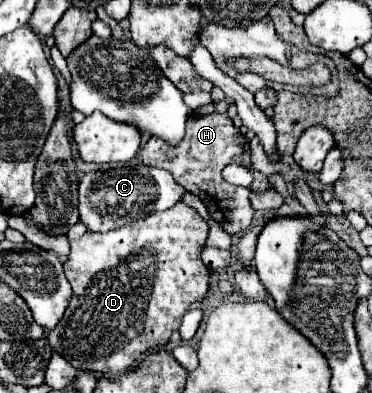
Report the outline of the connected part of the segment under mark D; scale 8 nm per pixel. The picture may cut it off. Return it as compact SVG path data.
M180 201L162 213L136 219L108 233L86 231L80 239L70 241L72 251L64 263L64 271L74 289L74 295L56 329L48 333L48 341L54 351L76 369L116 375L124 373L148 349L166 345L170 335L180 329L184 311L188 311L192 303L202 301L208 293L210 271L200 259L200 251L204 249L206 239L206 219L202 219L196 209Z

